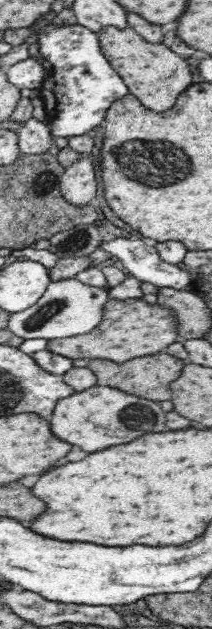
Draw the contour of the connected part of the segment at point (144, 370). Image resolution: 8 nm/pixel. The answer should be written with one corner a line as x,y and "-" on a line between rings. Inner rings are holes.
159,353
159,355
149,355
149,357
141,357
141,359
131,359
123,365
117,365
113,361
107,361
107,359
93,359
89,363
89,369
97,375
99,379
99,385
103,387
117,387
125,393
131,395
139,395
143,399
149,399
149,401
167,401
171,399
171,391
169,391
169,383
179,379
181,371
183,371
183,361
173,357
173,355
167,355
167,353

